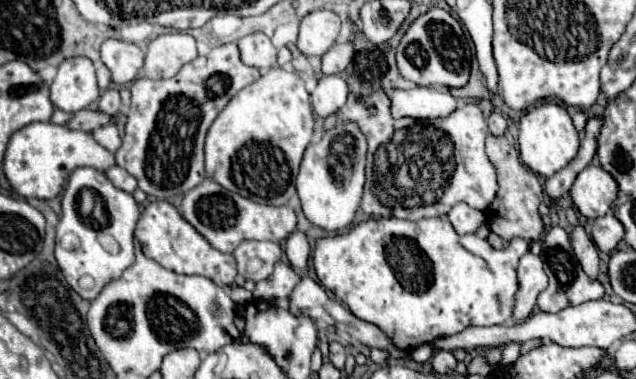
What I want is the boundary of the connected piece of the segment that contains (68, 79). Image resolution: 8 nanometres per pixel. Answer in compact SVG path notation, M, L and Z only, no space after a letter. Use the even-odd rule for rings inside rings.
M68 58L58 66L58 74L50 84L50 100L64 112L88 108L100 96L94 64L88 58Z

